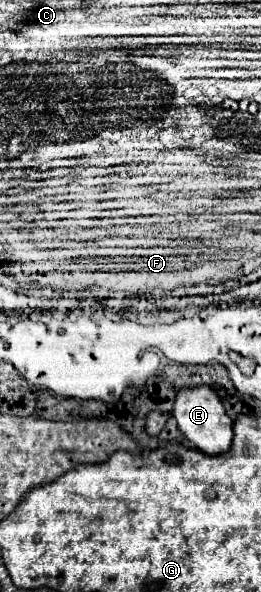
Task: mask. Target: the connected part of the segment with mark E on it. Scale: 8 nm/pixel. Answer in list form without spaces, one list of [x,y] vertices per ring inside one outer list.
[[[197,386],[197,388],[181,388],[175,398],[173,416],[177,420],[179,430],[185,434],[185,438],[201,452],[205,454],[221,454],[229,450],[233,440],[233,420],[225,414],[225,408],[219,400],[219,396],[209,386]]]

